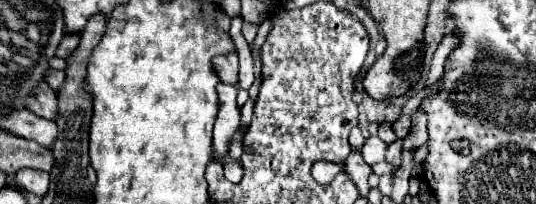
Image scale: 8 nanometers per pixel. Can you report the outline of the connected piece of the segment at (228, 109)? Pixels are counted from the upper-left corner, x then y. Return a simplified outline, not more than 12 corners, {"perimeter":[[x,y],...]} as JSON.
{"perimeter":[[218,83],[214,151],[228,155],[240,129],[236,87]]}

